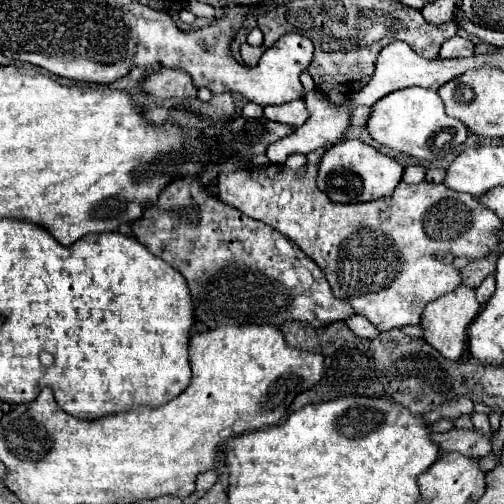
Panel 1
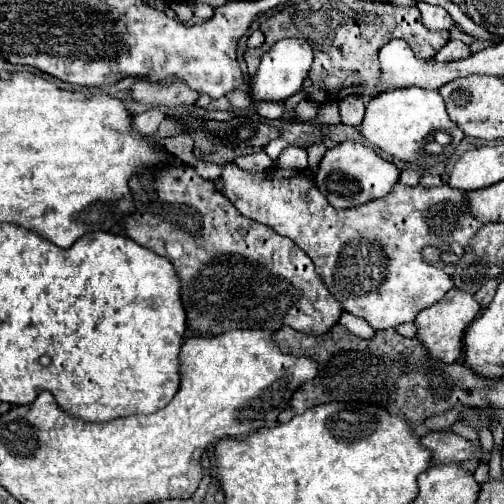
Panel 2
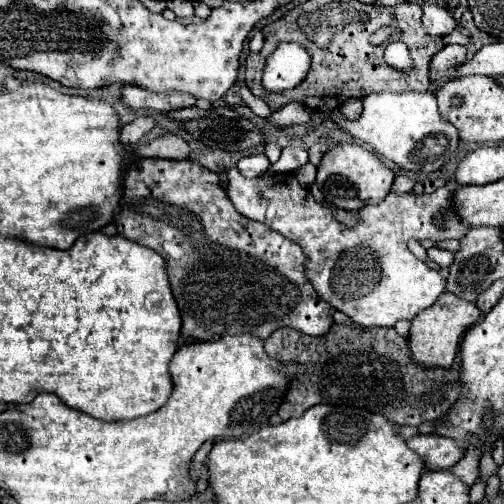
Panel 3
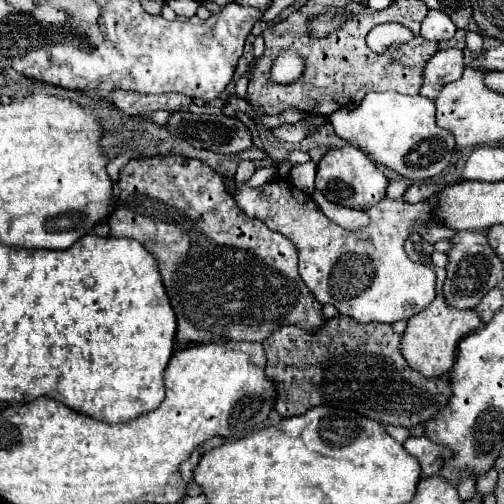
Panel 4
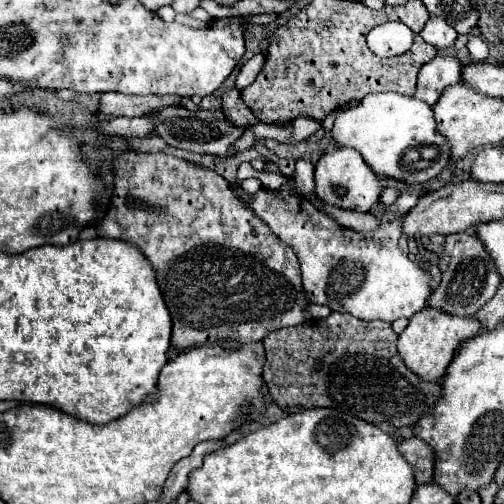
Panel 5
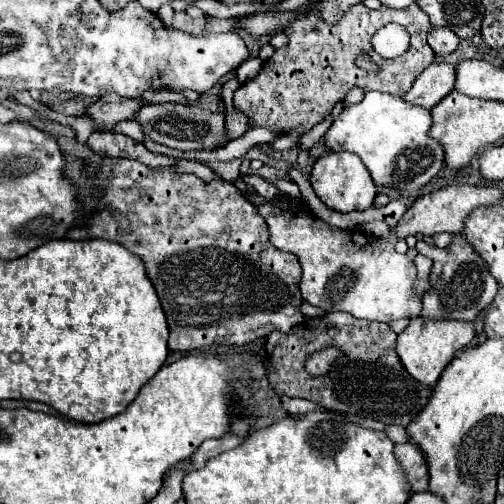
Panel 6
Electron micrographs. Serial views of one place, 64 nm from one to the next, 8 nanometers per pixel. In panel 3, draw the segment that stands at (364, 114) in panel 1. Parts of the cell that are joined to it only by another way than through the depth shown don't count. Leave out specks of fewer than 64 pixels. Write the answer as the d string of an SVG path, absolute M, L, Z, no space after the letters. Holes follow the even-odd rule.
M358 98L346 100L346 102L340 106L340 112L342 112L344 116L348 116L348 118L360 116L360 112L362 112L362 100L358 100Z

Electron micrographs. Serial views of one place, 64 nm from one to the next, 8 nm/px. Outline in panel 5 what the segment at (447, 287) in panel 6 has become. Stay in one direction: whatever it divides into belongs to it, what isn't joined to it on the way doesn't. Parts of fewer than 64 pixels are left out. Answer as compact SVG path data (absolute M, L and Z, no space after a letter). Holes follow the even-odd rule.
M468 230L446 236L446 246L438 254L438 268L442 272L442 282L430 294L428 306L444 310L446 314L474 316L488 300L492 300L500 284L500 276L492 264L492 258L482 248L482 242Z

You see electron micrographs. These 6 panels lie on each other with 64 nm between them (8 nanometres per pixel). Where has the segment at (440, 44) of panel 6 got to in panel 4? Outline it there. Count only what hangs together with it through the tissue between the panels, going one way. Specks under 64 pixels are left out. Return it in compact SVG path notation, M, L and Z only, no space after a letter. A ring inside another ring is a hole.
M434 10L428 12L420 28L420 36L432 42L452 40L454 34L456 34L456 26L452 24L452 20L448 20L448 16L444 16L442 12L434 12Z

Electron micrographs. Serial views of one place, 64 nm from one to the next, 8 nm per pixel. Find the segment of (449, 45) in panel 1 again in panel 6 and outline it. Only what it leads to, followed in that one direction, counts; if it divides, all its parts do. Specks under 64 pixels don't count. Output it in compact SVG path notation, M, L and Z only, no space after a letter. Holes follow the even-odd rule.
M430 64L412 84L412 88L402 96L412 106L422 106L430 110L436 102L446 98L454 90L454 66L452 64Z

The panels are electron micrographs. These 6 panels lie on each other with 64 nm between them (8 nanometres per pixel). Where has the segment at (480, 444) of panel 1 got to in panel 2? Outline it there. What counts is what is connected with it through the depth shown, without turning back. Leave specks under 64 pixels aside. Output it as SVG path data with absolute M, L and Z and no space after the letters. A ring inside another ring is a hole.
M428 432L420 444L432 452L432 464L452 464L468 460L474 452L472 444L454 432Z

